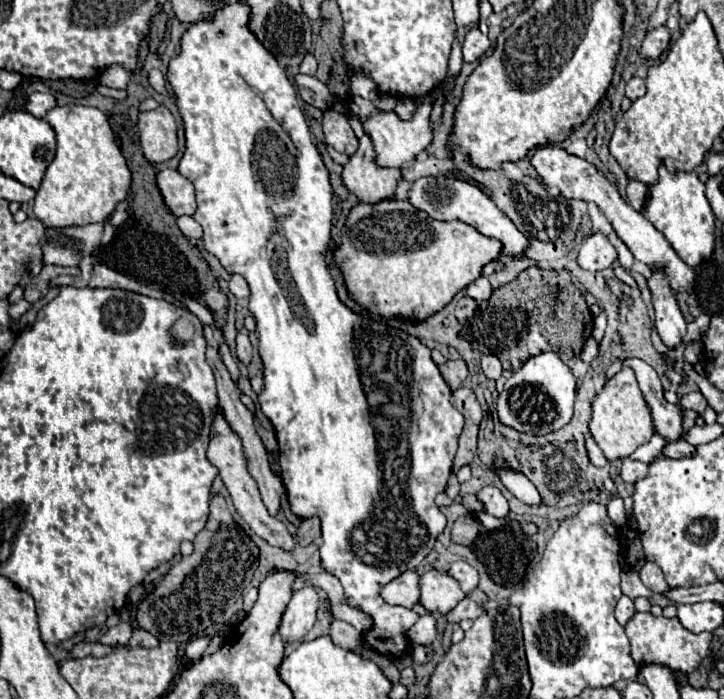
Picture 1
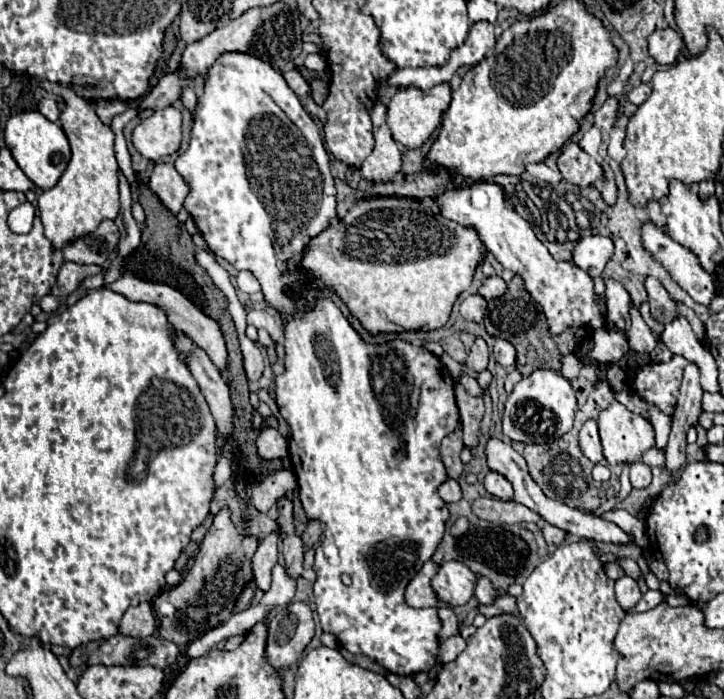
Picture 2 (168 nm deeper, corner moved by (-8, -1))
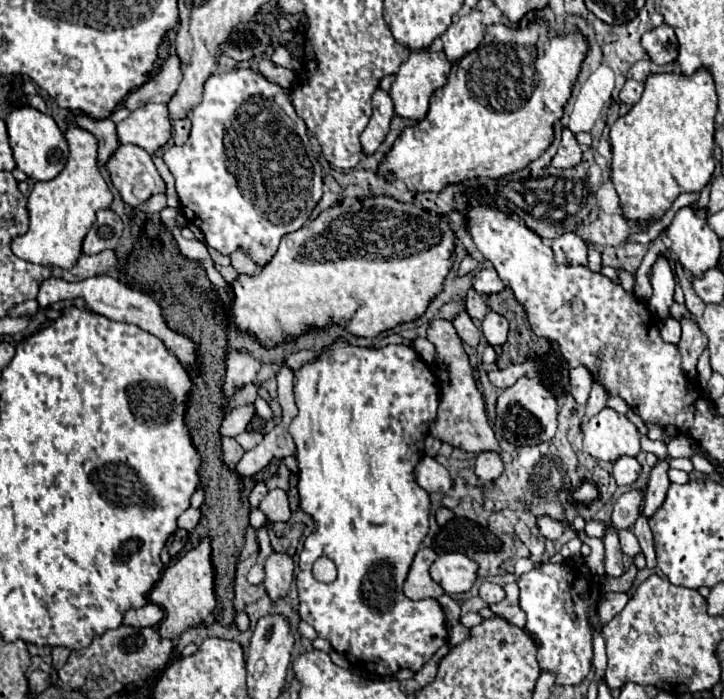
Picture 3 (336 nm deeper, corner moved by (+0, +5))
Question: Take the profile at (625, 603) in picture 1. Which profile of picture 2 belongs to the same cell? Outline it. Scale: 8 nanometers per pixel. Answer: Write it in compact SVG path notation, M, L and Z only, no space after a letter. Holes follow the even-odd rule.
M628 575L616 579L614 591L616 591L616 599L618 599L618 603L620 603L620 607L622 607L624 611L632 609L632 605L636 605L636 601L640 601L640 597L642 597L636 579L632 579L632 577L628 577Z

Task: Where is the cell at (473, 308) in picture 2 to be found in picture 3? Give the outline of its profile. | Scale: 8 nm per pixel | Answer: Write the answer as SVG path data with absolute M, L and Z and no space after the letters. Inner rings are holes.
M470 289L468 295L466 295L466 311L468 311L468 315L472 319L478 319L478 321L482 321L484 315L488 313L488 307L486 307L484 297L480 293L476 293L474 289Z

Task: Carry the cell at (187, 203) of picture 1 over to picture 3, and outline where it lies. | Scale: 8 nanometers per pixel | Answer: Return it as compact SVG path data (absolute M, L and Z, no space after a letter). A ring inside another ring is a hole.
M120 145L112 159L106 163L110 181L120 191L122 199L136 207L156 193L166 193L152 157L136 145Z

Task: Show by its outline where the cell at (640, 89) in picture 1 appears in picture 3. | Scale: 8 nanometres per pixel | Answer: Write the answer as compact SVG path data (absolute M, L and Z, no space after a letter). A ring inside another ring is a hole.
M628 79L628 81L624 83L622 91L620 91L620 99L622 99L622 103L626 103L626 105L634 105L634 103L640 101L642 91L644 91L644 85L642 85L642 83L638 83L638 81L634 81L634 79Z

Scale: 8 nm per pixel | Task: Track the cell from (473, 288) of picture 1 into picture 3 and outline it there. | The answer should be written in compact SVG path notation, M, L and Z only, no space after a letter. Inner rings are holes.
M484 267L482 271L478 271L472 279L472 285L478 293L482 295L492 295L492 293L500 293L504 289L502 279L498 277L494 267Z

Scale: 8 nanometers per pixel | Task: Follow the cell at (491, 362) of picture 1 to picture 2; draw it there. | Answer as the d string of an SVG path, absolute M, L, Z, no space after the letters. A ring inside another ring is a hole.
M496 337L496 343L494 343L494 357L496 357L496 361L498 361L500 365L510 367L510 365L516 363L516 349L514 349L514 345L512 345L510 341Z

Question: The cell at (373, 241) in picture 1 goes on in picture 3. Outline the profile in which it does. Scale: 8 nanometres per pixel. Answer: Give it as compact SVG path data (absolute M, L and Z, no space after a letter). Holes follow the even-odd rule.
M366 197L348 213L336 209L336 219L330 209L322 211L302 229L284 235L276 255L258 275L240 275L234 281L234 307L232 311L226 309L226 315L236 327L254 333L266 347L298 337L310 327L322 327L328 321L344 325L356 337L368 339L400 323L416 321L444 289L444 277L454 267L456 233L444 219L414 203L400 203L394 197Z

